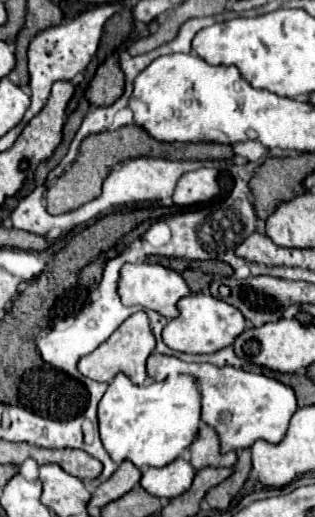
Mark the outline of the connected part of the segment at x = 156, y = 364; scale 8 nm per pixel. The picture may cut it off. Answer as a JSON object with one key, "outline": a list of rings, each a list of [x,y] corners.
{"outline":[[[154,352],[148,358],[148,378],[166,380],[168,376],[174,376],[174,374],[190,374],[192,378],[196,378],[200,386],[200,396],[202,396],[202,402],[200,402],[202,420],[218,432],[222,454],[230,450],[250,448],[256,440],[280,444],[282,438],[286,436],[292,414],[298,410],[294,390],[274,378],[266,378],[264,374],[246,372],[234,366],[188,364],[174,356],[162,356],[158,352]]]}

